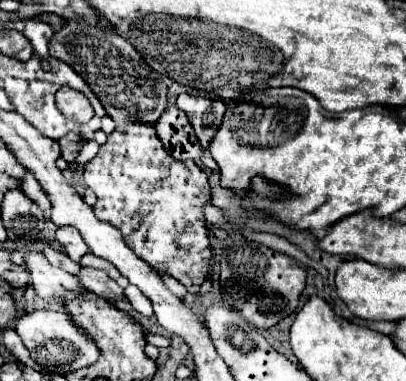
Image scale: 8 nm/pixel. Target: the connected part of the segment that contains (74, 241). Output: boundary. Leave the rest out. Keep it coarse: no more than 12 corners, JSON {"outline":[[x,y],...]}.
{"outline":[[59,227],[55,239],[75,263],[89,253],[75,227]]}

